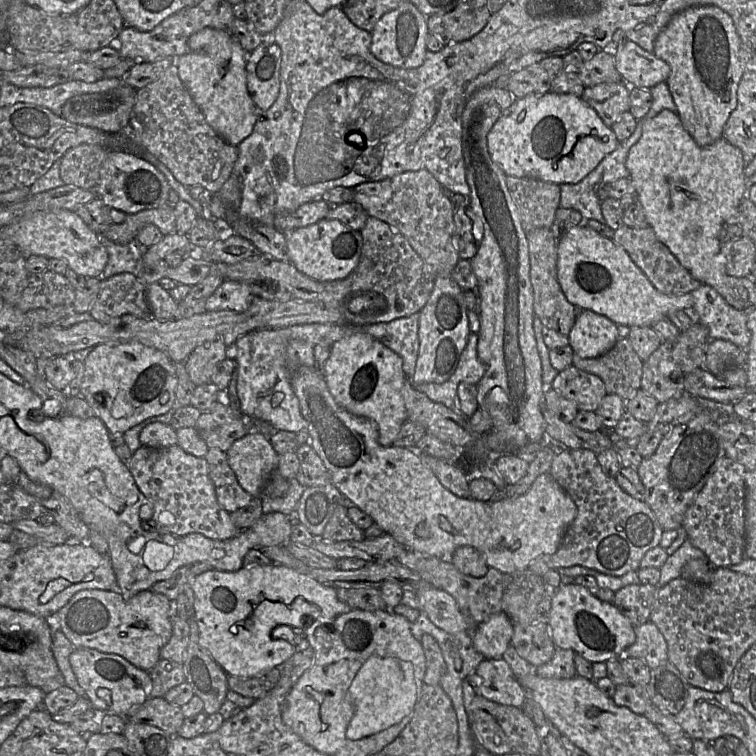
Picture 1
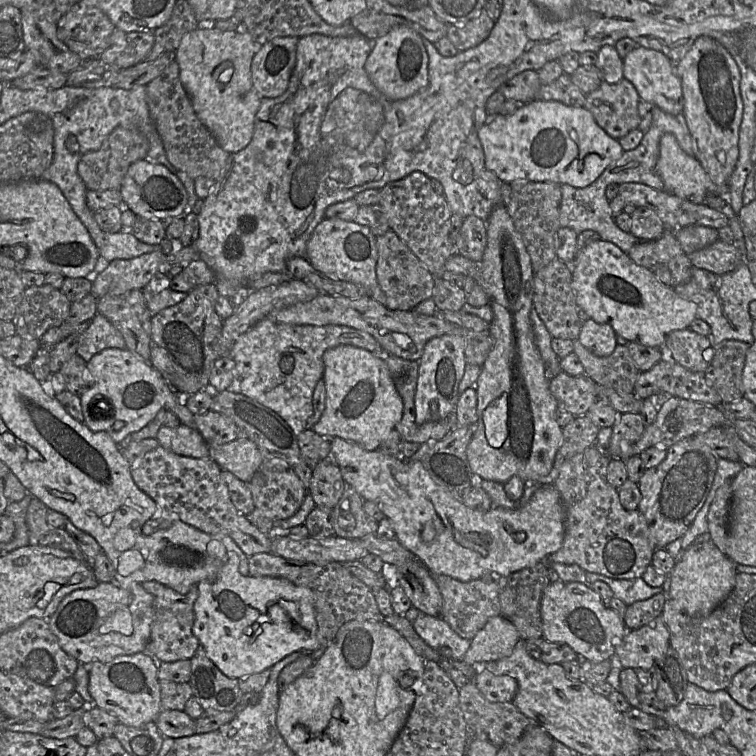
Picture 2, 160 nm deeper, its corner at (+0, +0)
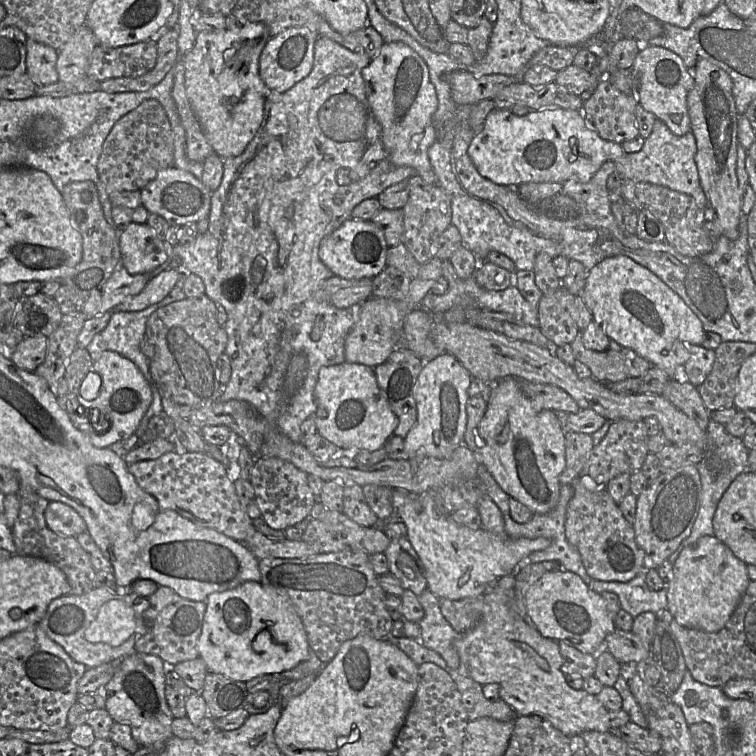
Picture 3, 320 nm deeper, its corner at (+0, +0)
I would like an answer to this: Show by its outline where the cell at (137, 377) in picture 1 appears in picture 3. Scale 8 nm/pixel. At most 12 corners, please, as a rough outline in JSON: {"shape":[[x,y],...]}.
{"shape":[[104,351],[97,397],[68,415],[97,448],[128,439],[152,401],[136,365]]}

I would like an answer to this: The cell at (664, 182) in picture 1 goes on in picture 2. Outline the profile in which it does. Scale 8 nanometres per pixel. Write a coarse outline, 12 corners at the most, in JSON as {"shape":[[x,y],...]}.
{"shape":[[671,133],[656,170],[664,190],[696,204],[727,197]]}

